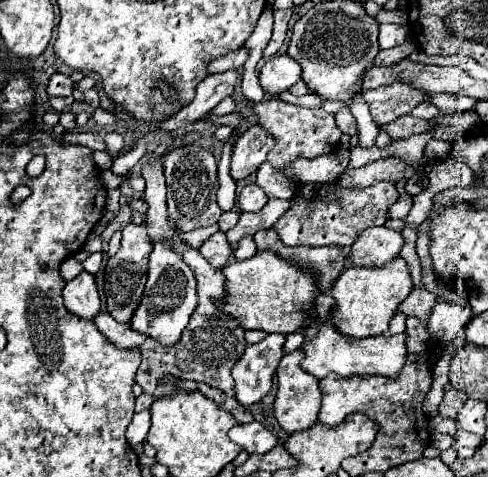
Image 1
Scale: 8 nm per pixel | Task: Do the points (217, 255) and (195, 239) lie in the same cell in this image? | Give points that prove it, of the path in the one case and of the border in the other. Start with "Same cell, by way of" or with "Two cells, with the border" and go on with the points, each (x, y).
Two cells, with the border (199, 249), (202, 247), (203, 243), (211, 237), (211, 235), (214, 235), (217, 231), (220, 230)

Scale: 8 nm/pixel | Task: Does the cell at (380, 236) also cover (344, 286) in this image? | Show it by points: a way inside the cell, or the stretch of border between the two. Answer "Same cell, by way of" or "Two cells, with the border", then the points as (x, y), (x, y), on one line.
Two cells, with the border (350, 264), (352, 266), (382, 267), (383, 265), (389, 263), (389, 261), (392, 261), (393, 259), (400, 257)

